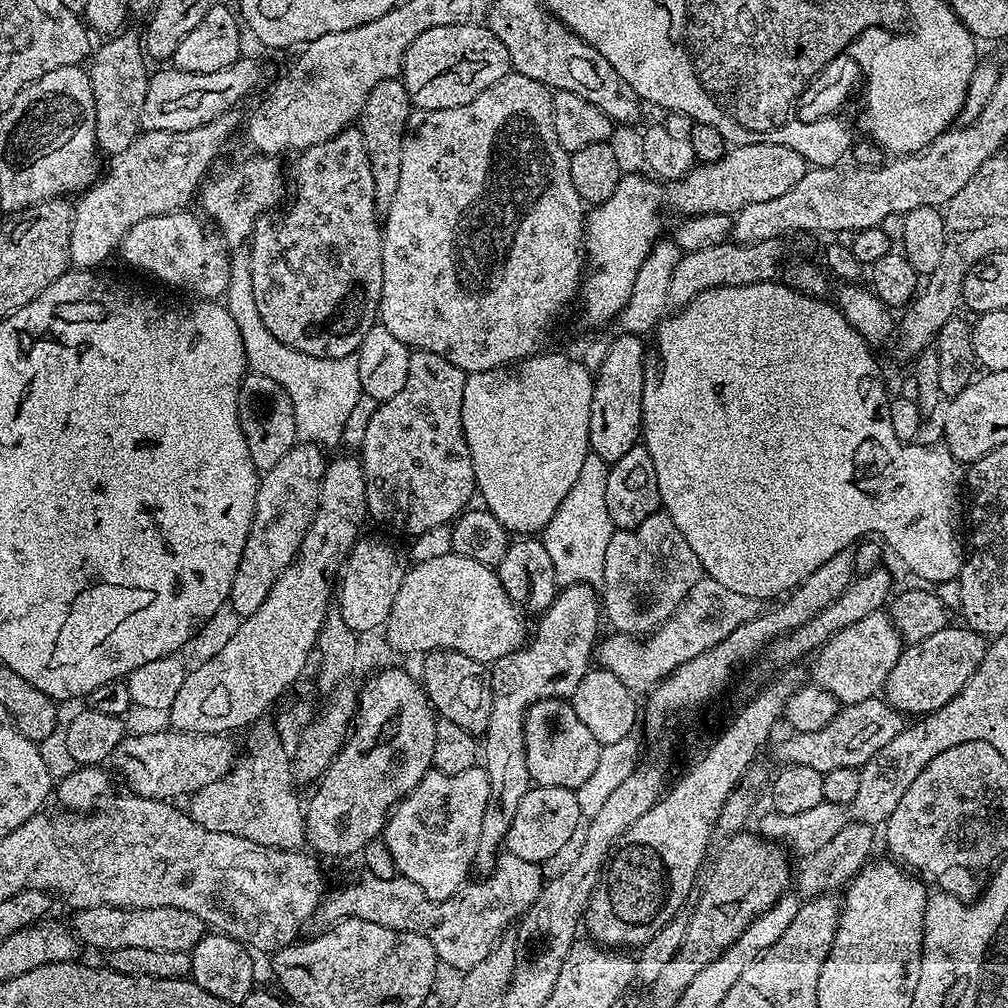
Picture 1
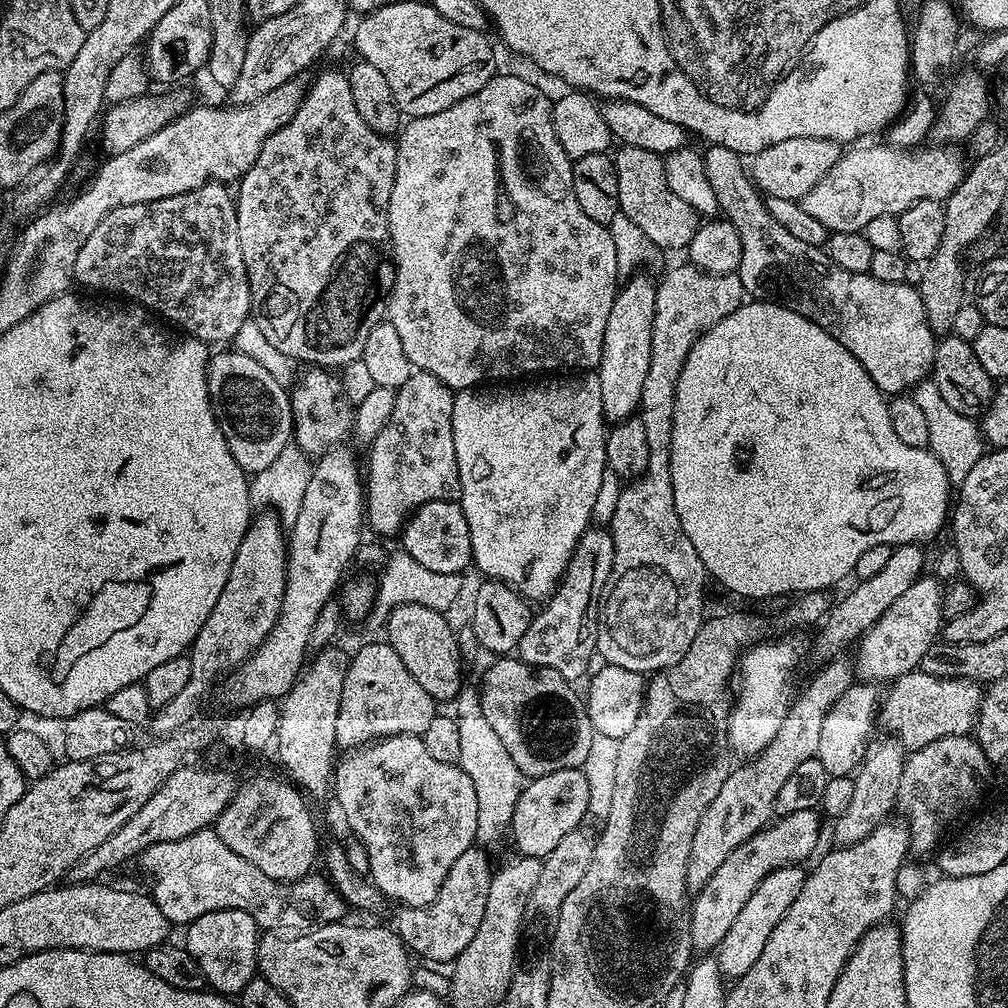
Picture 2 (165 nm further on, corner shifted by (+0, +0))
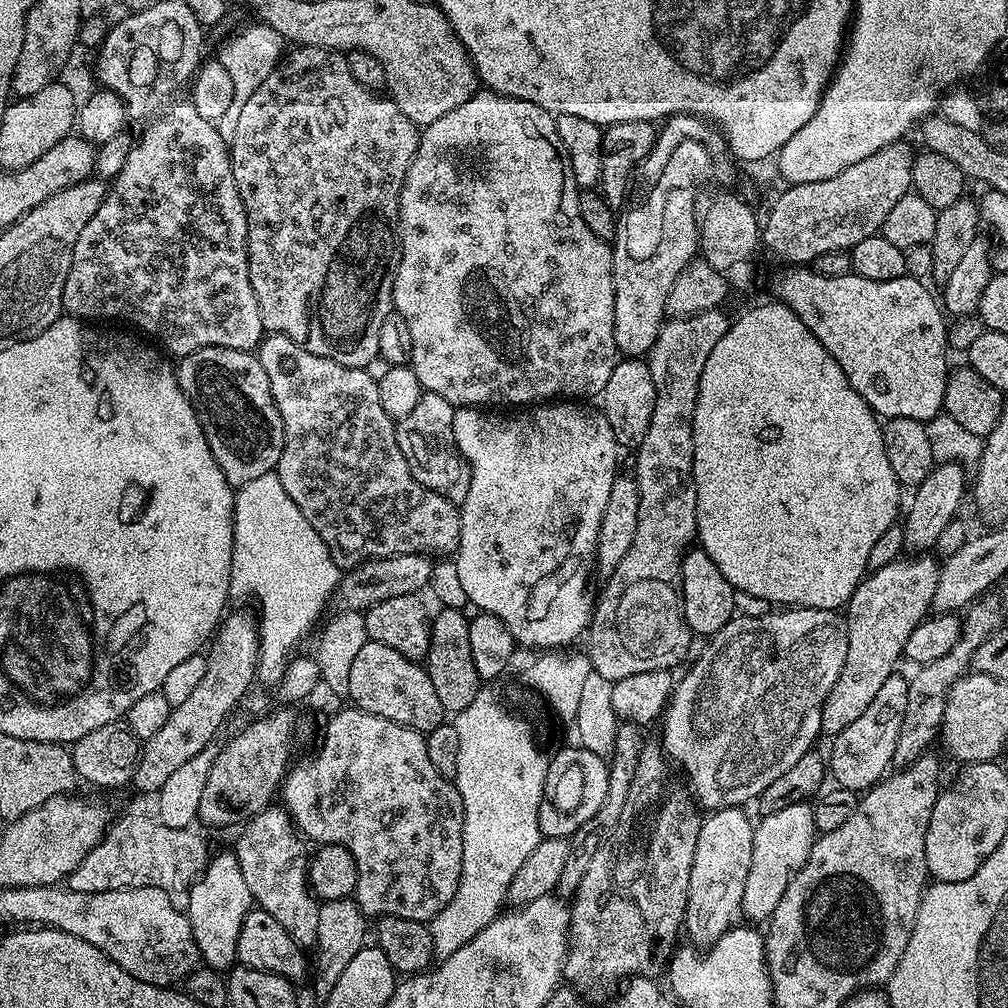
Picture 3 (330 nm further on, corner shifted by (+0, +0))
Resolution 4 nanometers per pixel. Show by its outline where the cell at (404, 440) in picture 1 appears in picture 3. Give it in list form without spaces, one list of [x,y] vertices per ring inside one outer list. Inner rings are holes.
[[[421,391],[418,406],[406,414],[396,425],[398,446],[406,458],[406,466],[410,466],[410,474],[422,486],[434,490],[442,498],[446,498],[457,506],[463,504],[466,494],[470,494],[470,470],[464,456],[458,450],[458,442],[454,436],[454,414],[456,408],[446,398],[438,398],[438,394]]]

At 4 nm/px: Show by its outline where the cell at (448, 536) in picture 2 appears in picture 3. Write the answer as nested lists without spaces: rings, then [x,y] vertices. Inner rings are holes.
[[[268,334],[261,339],[258,345],[258,355],[262,362],[262,370],[266,370],[266,378],[270,378],[270,394],[278,406],[278,414],[282,418],[284,427],[284,445],[282,454],[278,458],[275,466],[276,477],[282,482],[286,494],[294,502],[294,506],[302,510],[303,517],[310,522],[314,530],[318,532],[318,538],[329,548],[334,562],[341,570],[351,570],[358,564],[364,563],[369,558],[379,558],[382,556],[401,556],[402,554],[418,554],[429,558],[448,558],[451,557],[460,545],[460,510],[455,504],[451,504],[446,498],[434,494],[426,486],[422,486],[410,474],[410,466],[406,466],[406,458],[398,446],[396,437],[397,421],[386,414],[382,402],[378,398],[377,377],[371,376],[368,368],[351,368],[342,366],[330,358],[322,358],[318,354],[310,354],[302,346],[298,346],[290,338]]]

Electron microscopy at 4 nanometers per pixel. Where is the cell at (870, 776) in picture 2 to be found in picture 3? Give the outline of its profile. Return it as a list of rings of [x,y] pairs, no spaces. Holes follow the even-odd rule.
[[[980,598],[968,605],[962,616],[962,625],[960,628],[960,638],[956,645],[950,650],[950,654],[944,655],[943,658],[937,658],[929,664],[921,664],[915,669],[916,673],[911,673],[908,682],[908,697],[906,698],[906,718],[902,718],[902,730],[898,730],[898,746],[894,746],[894,758],[892,764],[896,766],[907,766],[912,761],[917,760],[919,756],[925,755],[929,751],[928,748],[932,744],[932,739],[937,739],[938,729],[944,722],[944,703],[948,700],[948,690],[953,682],[959,680],[961,676],[969,671],[972,655],[974,650],[978,650],[978,646],[982,646],[982,642],[991,632],[995,632],[1002,624],[1002,613],[1000,604],[997,599]]]

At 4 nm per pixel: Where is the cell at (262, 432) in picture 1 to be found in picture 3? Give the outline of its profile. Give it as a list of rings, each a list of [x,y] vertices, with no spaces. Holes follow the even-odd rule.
[[[203,348],[183,357],[178,364],[180,389],[188,395],[198,422],[206,434],[206,442],[229,484],[239,486],[262,478],[262,474],[275,469],[284,445],[284,427],[278,406],[270,394],[270,378],[262,370],[259,355],[233,348]]]

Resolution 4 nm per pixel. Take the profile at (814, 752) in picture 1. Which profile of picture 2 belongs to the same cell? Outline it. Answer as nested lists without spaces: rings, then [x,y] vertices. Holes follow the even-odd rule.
[[[917,670],[907,672],[904,676],[891,681],[883,697],[878,713],[878,724],[885,728],[889,737],[900,741],[902,747],[908,752],[916,752],[922,746],[930,746],[930,742],[938,742],[938,738],[947,736],[967,736],[975,729],[976,720],[980,717],[980,697],[982,688],[977,681],[961,680],[959,678],[941,678],[932,676],[929,672]]]

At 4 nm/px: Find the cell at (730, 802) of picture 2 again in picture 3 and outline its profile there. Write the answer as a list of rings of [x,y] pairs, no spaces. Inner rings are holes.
[[[927,555],[917,556],[920,556],[917,560],[901,558],[890,566],[882,566],[882,570],[868,572],[848,599],[846,662],[822,710],[820,730],[825,737],[835,738],[850,726],[850,722],[860,717],[870,702],[874,702],[886,678],[897,671],[896,663],[901,663],[906,638],[910,638],[910,634],[914,634],[916,627],[933,611],[932,599],[934,590],[938,590],[941,565],[935,559],[927,560],[924,557]]]

